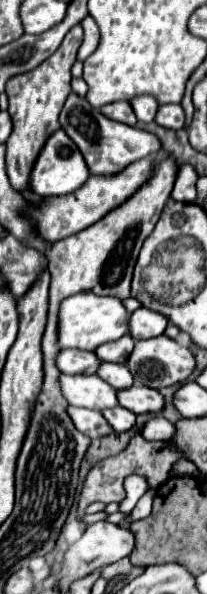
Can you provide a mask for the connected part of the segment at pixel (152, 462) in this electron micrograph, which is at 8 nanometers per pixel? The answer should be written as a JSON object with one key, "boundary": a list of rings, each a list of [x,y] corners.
{"boundary":[[[134,434],[128,442],[128,446],[116,454],[116,456],[110,456],[110,458],[104,458],[100,462],[96,462],[90,472],[86,474],[86,480],[84,480],[84,488],[80,492],[80,500],[78,500],[78,512],[84,510],[84,506],[88,506],[90,502],[104,502],[104,504],[110,504],[110,502],[122,502],[126,498],[126,492],[124,492],[124,478],[130,476],[130,474],[140,474],[148,480],[148,486],[150,490],[156,490],[162,482],[166,482],[168,478],[168,470],[172,468],[172,464],[176,462],[176,458],[182,458],[182,454],[178,454],[178,450],[174,448],[172,442],[148,442],[144,440],[140,434]]]}

